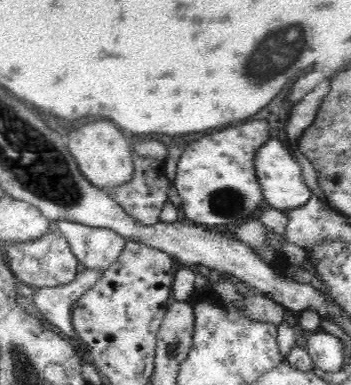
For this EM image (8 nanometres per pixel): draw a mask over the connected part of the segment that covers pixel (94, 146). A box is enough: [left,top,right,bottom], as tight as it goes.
[67,119,135,190]

